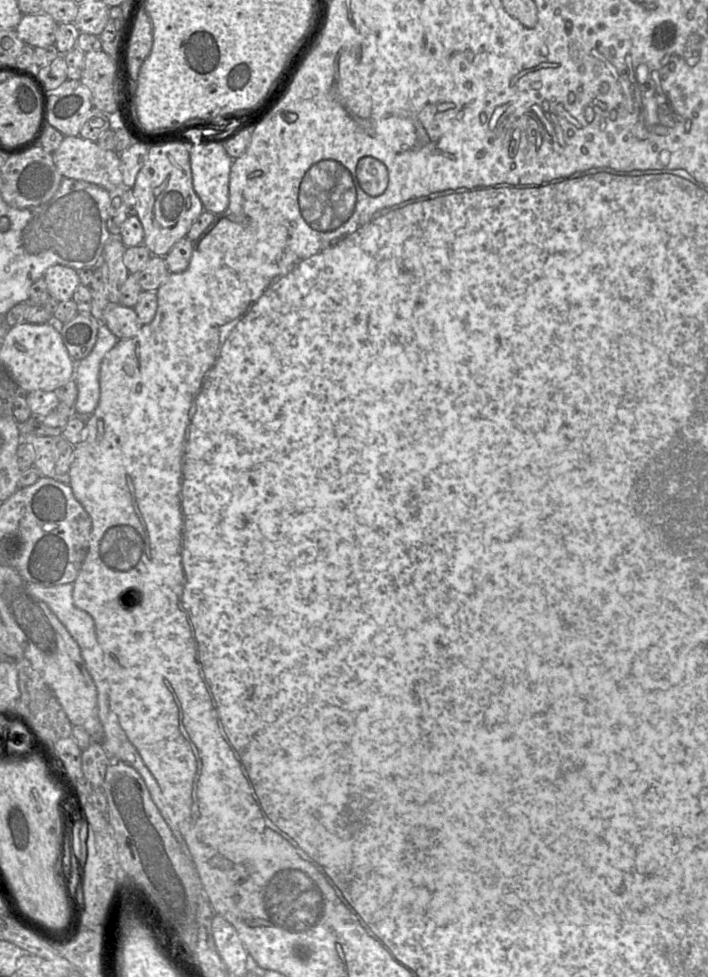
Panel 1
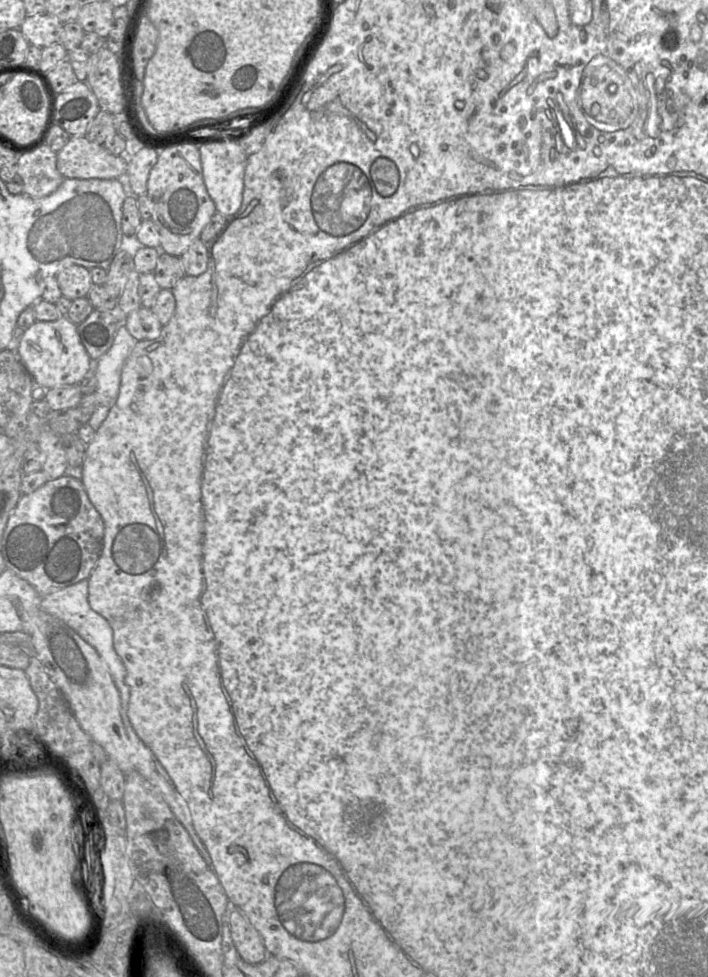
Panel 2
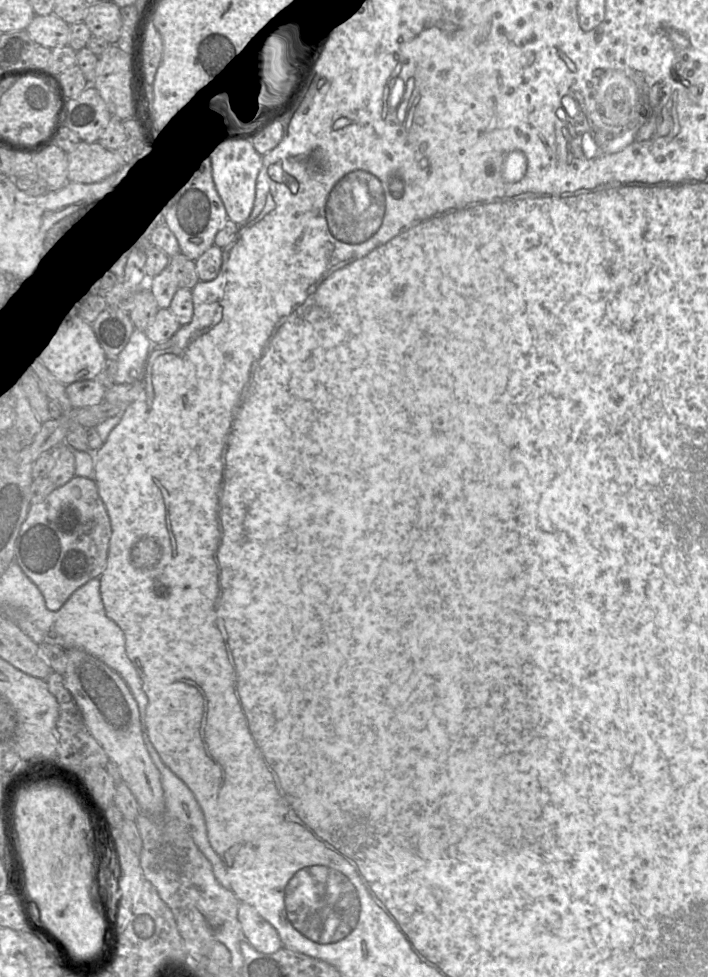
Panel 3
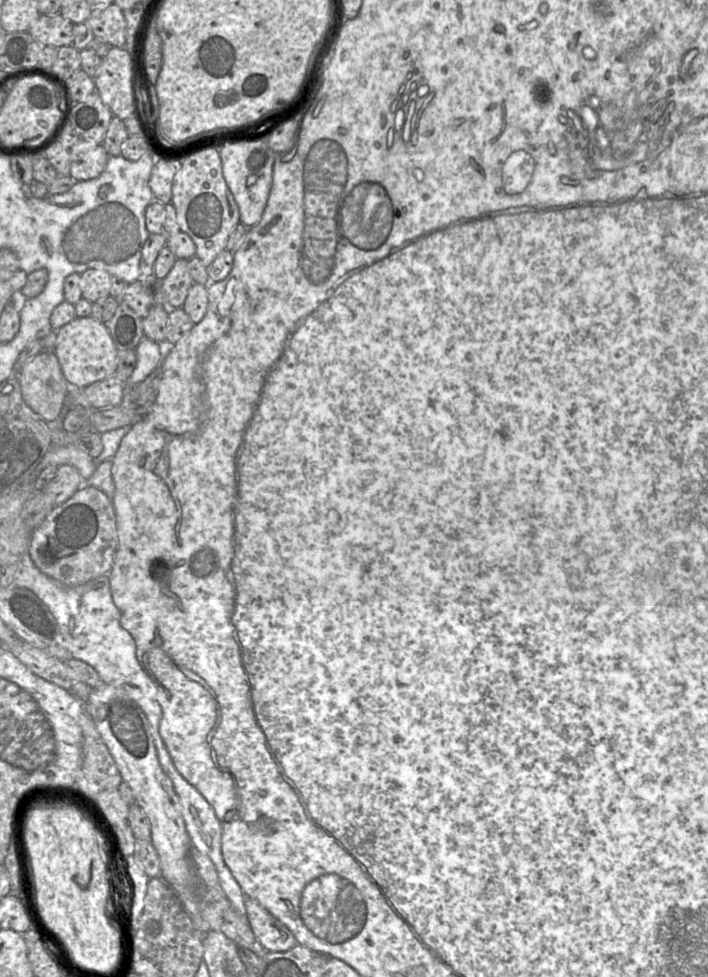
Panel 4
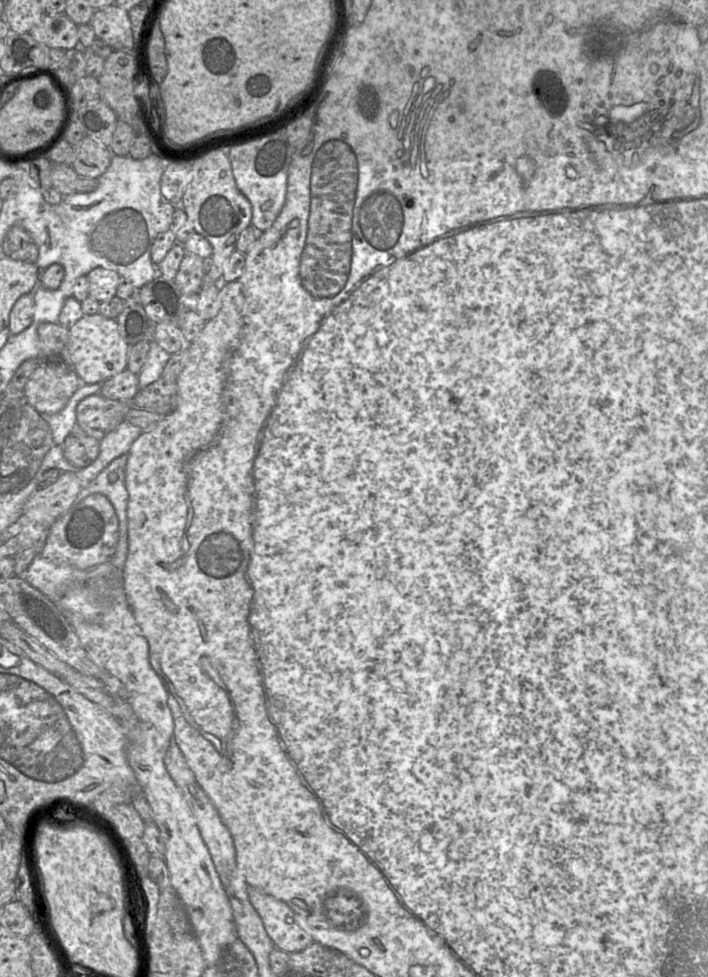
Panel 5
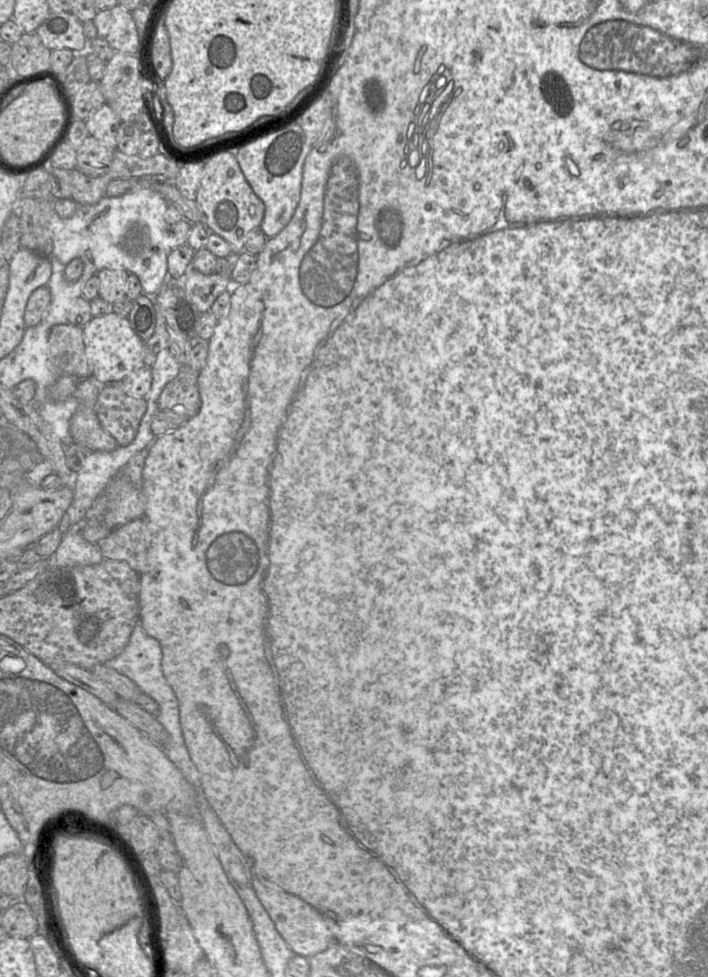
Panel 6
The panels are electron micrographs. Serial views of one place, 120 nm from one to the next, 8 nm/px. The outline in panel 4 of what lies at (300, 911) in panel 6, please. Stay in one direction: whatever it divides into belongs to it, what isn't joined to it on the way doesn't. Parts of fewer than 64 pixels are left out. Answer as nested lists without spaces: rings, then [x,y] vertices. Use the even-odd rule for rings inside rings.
[[[246,897],[246,917],[249,925],[265,949],[287,951],[297,945],[293,933],[255,899]]]

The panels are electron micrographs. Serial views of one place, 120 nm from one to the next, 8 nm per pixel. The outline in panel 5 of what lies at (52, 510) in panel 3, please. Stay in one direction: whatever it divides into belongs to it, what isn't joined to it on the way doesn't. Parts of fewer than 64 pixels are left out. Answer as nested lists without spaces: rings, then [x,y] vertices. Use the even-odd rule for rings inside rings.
[[[93,493],[75,501],[73,506],[50,526],[40,555],[54,562],[86,570],[110,561],[119,540],[119,522],[109,499]]]

